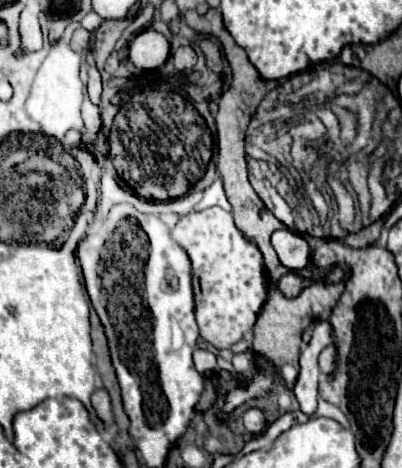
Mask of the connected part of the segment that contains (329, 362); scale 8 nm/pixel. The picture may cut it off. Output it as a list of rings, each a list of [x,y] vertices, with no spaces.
[[[329,345],[321,351],[319,367],[325,375],[331,375],[335,371],[335,367],[337,367],[337,349],[335,349],[335,345]]]

